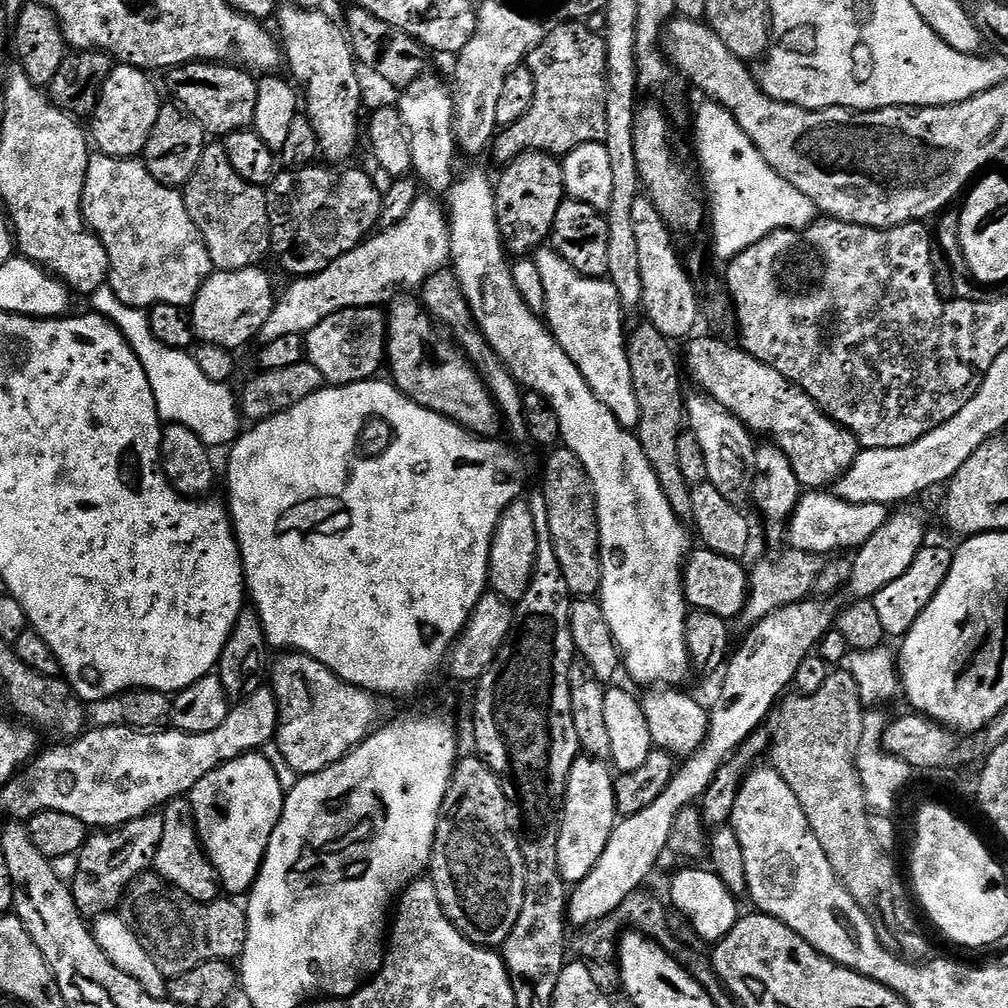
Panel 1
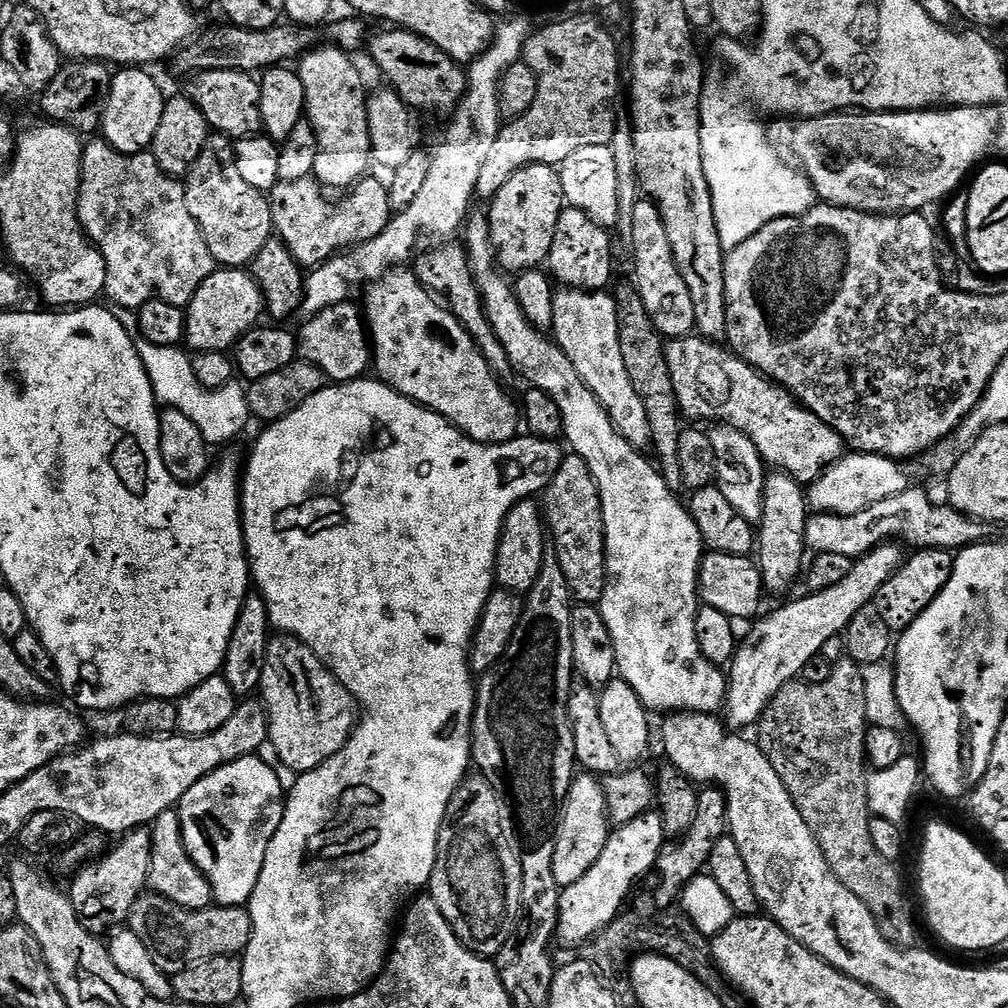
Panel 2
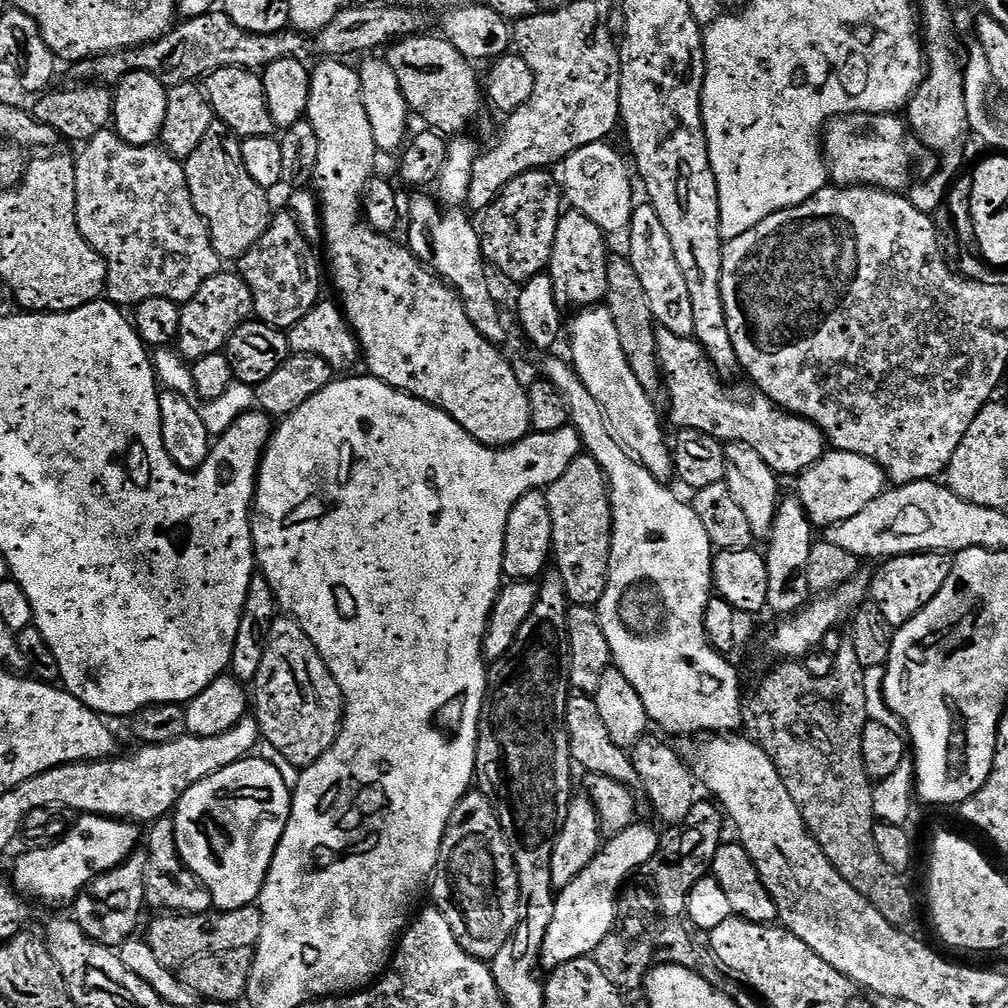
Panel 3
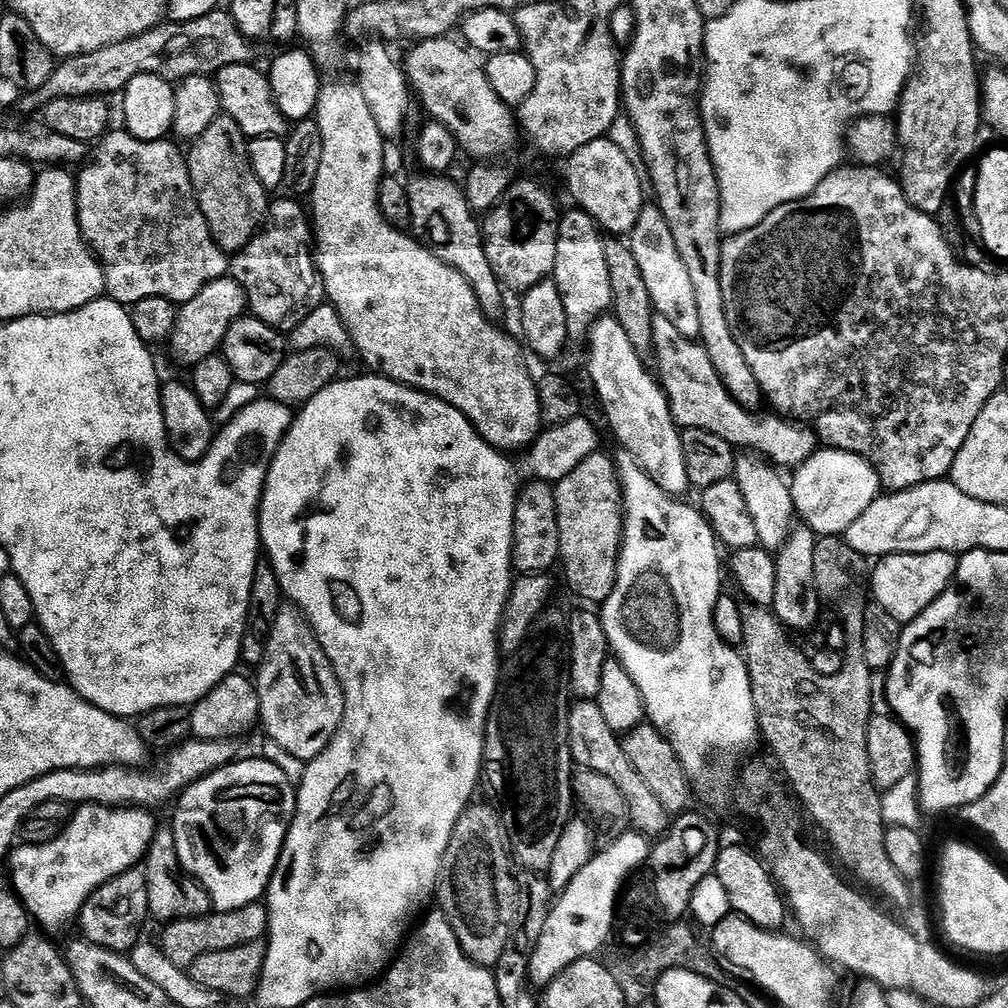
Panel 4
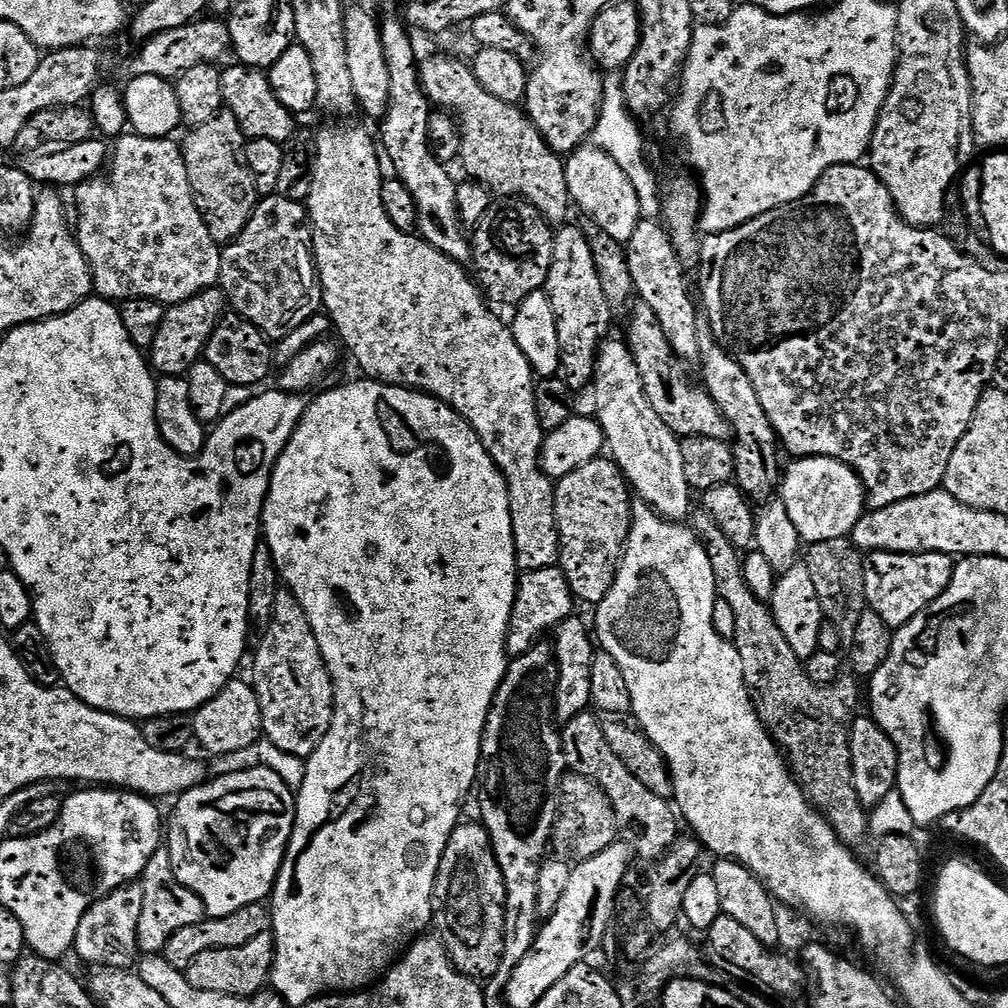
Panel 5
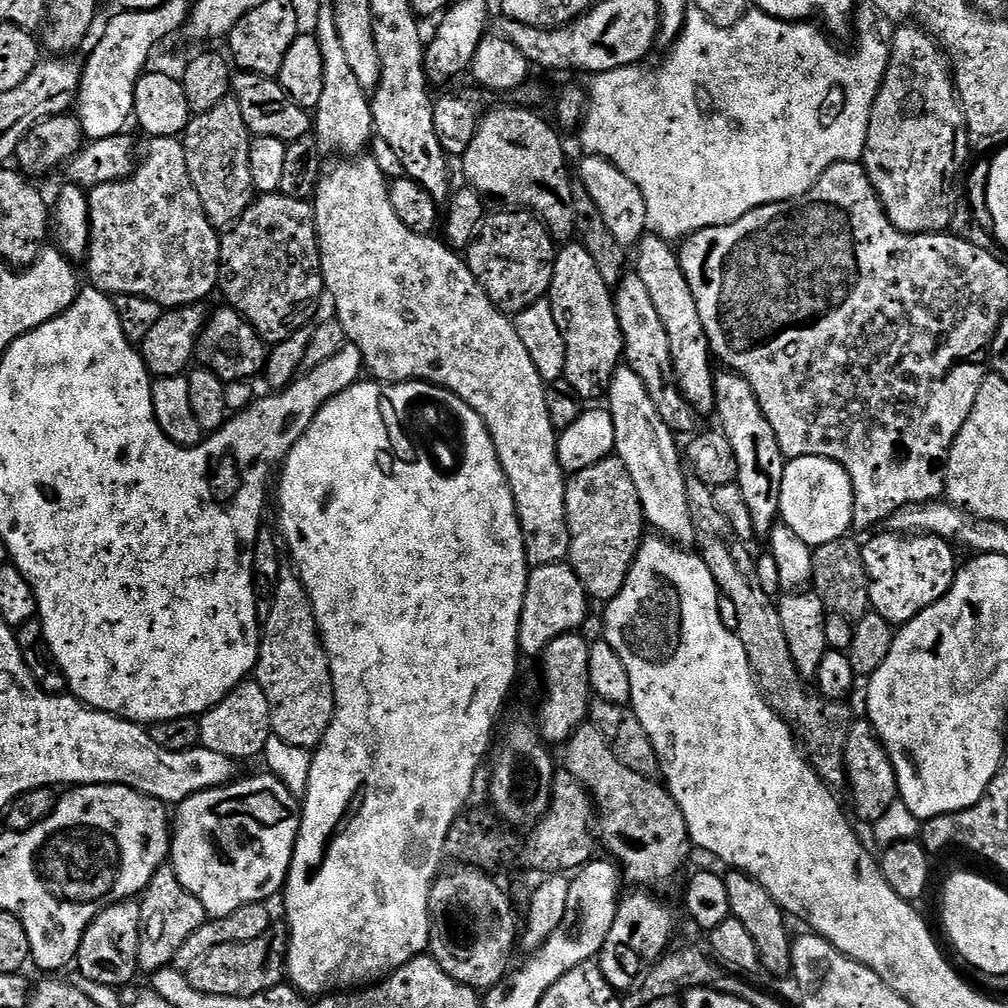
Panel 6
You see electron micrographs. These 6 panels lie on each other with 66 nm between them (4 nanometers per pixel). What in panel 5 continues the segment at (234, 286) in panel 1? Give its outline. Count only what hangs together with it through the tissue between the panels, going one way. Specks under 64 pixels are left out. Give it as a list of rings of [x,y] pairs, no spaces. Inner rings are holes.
[[[218,286],[194,294],[194,298],[186,298],[177,304],[167,305],[162,326],[158,326],[158,335],[155,336],[150,349],[151,367],[160,376],[187,377],[191,368],[202,360],[204,347],[210,342],[210,334],[214,334],[228,307],[228,299]]]

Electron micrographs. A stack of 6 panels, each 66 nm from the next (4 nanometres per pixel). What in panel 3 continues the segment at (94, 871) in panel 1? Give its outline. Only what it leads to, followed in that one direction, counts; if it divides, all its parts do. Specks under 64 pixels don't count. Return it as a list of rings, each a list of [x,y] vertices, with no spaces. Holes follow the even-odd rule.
[[[143,851],[133,852],[114,870],[91,880],[87,888],[76,897],[74,919],[78,926],[82,926],[89,940],[116,950],[137,935],[136,927],[140,924],[140,911],[145,911],[146,908],[144,875],[147,861],[147,855]]]

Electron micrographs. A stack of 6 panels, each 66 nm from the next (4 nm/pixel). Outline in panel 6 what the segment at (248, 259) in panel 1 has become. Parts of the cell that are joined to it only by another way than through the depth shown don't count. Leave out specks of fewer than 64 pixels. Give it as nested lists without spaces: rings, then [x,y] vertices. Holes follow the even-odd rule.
[[[230,94],[218,102],[214,110],[195,113],[188,122],[188,128],[182,133],[182,141],[190,182],[194,182],[194,190],[198,190],[198,202],[202,202],[206,218],[218,230],[231,228],[238,218],[242,218],[254,199],[250,178],[252,136],[236,99]]]

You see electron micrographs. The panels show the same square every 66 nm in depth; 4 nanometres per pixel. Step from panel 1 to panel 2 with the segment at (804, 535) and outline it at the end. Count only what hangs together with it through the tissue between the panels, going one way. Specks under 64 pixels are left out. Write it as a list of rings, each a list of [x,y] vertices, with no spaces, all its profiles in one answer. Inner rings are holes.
[[[909,486],[905,492],[894,494],[882,502],[874,502],[874,506],[866,506],[866,510],[858,514],[839,516],[833,512],[816,512],[809,515],[804,542],[816,554],[829,552],[859,558],[879,544],[896,541],[905,545],[917,544],[915,547],[920,550],[959,550],[969,544],[981,543],[987,532],[990,532],[989,525],[973,520],[947,503],[935,504],[922,489]]]

